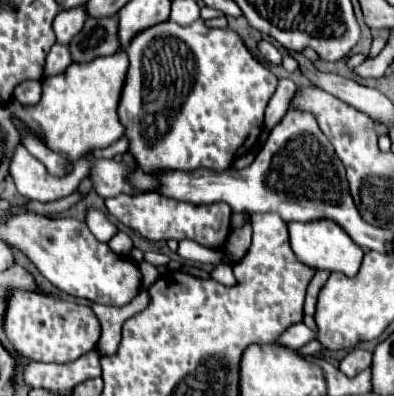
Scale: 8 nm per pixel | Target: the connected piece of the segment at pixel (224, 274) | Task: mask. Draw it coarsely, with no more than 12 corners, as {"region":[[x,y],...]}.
{"region":[[220,263],[212,273],[222,285],[236,285],[232,267]]}

